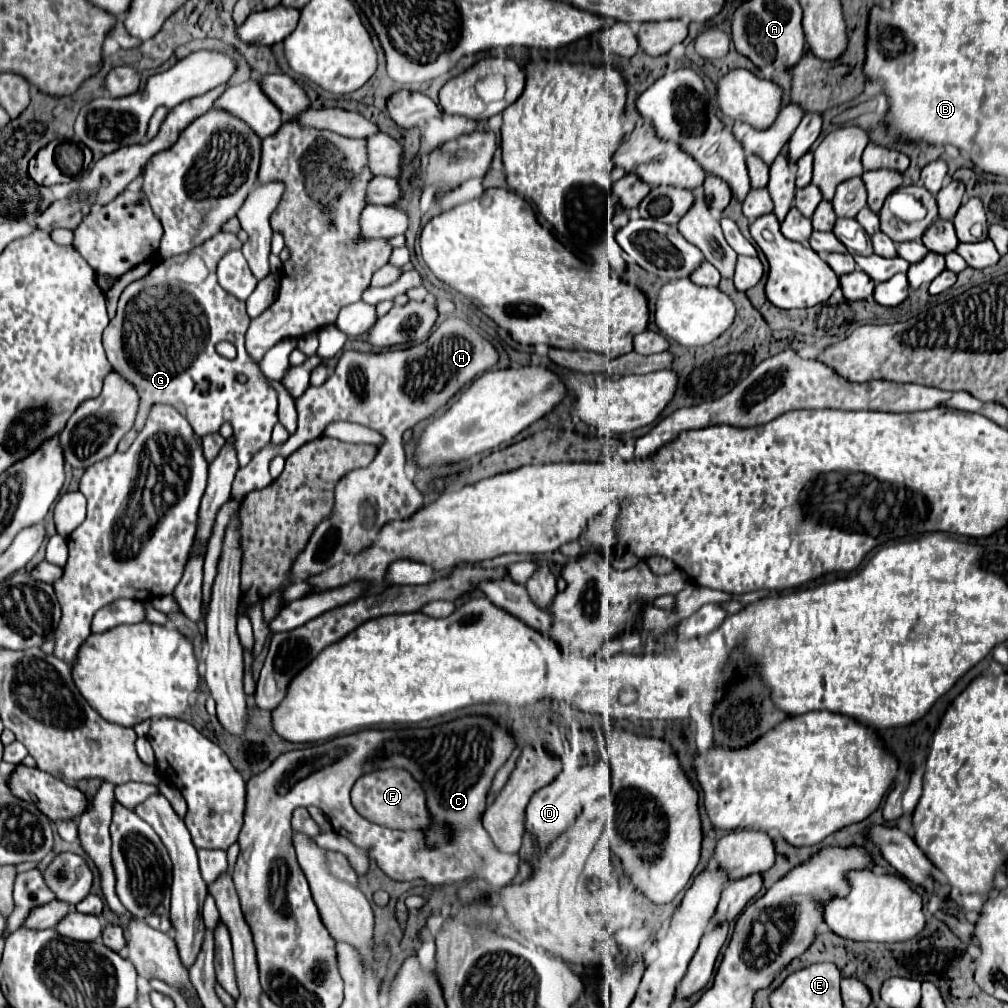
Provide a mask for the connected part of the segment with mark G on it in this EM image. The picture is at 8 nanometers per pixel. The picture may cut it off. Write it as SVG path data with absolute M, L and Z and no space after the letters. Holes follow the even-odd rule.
M220 231L210 241L202 243L198 249L194 249L194 255L202 257L202 263L208 269L208 275L204 277L204 281L186 283L182 279L170 277L168 271L176 263L176 259L174 259L174 261L158 263L146 277L130 283L122 291L116 317L106 327L106 331L102 335L102 343L104 343L112 369L118 375L122 375L138 391L140 405L138 405L138 413L136 413L136 421L134 421L132 429L118 443L118 451L126 451L132 445L134 437L138 435L138 431L142 429L142 425L146 421L146 413L152 403L168 403L168 405L176 407L188 419L188 423L192 425L192 429L198 437L218 433L218 429L224 423L230 423L234 429L232 437L234 437L234 449L236 449L240 467L246 465L246 461L250 461L250 457L258 449L262 449L262 445L270 443L272 427L278 423L278 399L276 399L274 389L270 389L270 385L266 385L262 373L258 369L254 369L254 365L250 365L248 353L244 349L244 335L246 335L246 329L250 323L250 319L246 315L246 305L242 301L230 297L224 289L220 289L220 285L216 281L216 265L218 265L222 253L226 253L226 249L240 249L240 247L242 247L242 243L236 239L234 233ZM222 339L236 345L238 357L234 361L216 353L216 343L220 343ZM238 373L246 373L248 381L240 383L236 379Z

